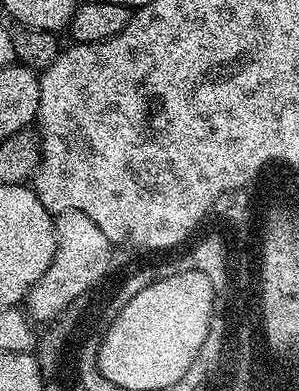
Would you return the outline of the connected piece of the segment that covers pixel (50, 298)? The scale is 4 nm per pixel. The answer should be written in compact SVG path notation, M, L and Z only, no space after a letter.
M61 212L55 217L56 222L56 253L42 278L28 291L26 297L26 312L33 321L43 322L46 318L54 318L57 308L64 307L65 301L72 299L81 289L87 288L92 280L100 276L104 270L105 260L108 259L108 249L105 247L104 237L93 228L94 222L86 218L81 212Z

